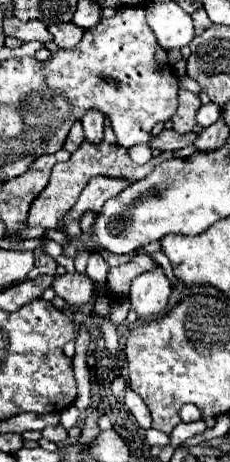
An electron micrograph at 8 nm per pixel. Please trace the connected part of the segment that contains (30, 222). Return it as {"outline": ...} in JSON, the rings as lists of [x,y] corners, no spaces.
{"outline":[[[83,142],[79,146],[77,152],[71,154],[71,158],[67,162],[59,162],[53,166],[53,172],[51,172],[51,180],[47,184],[47,188],[33,200],[31,208],[29,208],[29,216],[27,216],[27,228],[33,228],[33,226],[41,226],[41,228],[47,228],[47,230],[55,230],[61,222],[61,218],[75,206],[75,200],[79,198],[81,190],[87,186],[87,182],[93,178],[93,176],[111,176],[111,178],[129,178],[129,180],[139,180],[139,178],[147,178],[153,168],[171,158],[173,154],[171,152],[161,152],[161,156],[153,156],[147,164],[139,166],[135,164],[131,158],[129,158],[129,152],[127,148],[121,148],[117,144],[109,146],[107,142],[101,142],[99,146],[93,146],[91,142]]]}

